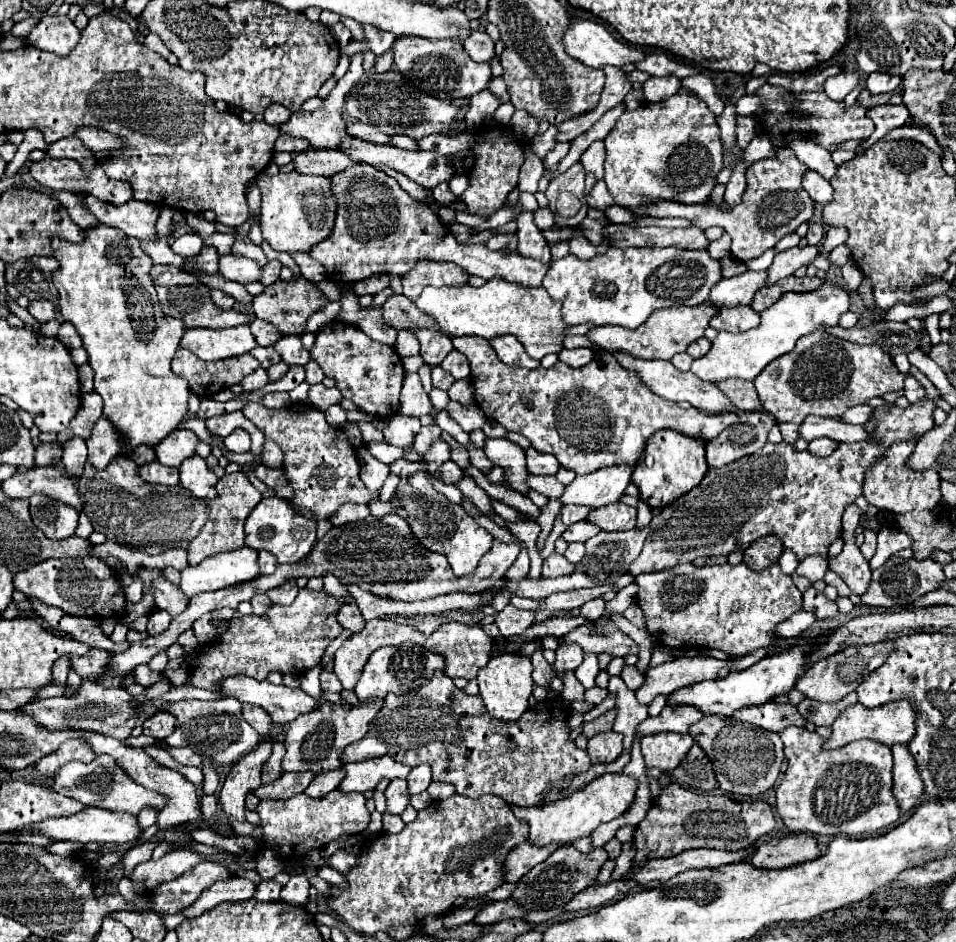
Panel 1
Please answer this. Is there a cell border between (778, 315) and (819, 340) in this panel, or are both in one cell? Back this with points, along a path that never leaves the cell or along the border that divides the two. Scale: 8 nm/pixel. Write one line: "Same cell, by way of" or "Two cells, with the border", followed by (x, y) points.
Two cells, with the border (763, 370), (771, 362), (774, 362), (774, 359), (790, 354), (794, 350), (798, 339), (810, 334), (812, 331), (823, 330)

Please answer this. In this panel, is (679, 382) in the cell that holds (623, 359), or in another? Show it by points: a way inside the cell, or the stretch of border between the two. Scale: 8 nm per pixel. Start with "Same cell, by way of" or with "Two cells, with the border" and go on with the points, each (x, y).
Same cell, by way of (651, 373)

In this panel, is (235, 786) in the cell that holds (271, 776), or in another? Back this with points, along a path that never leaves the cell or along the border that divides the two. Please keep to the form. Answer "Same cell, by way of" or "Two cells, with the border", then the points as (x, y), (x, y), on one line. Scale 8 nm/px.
Two cells, with the border (261, 784), (261, 772), (264, 763), (270, 758), (270, 755), (272, 754), (273, 742)

